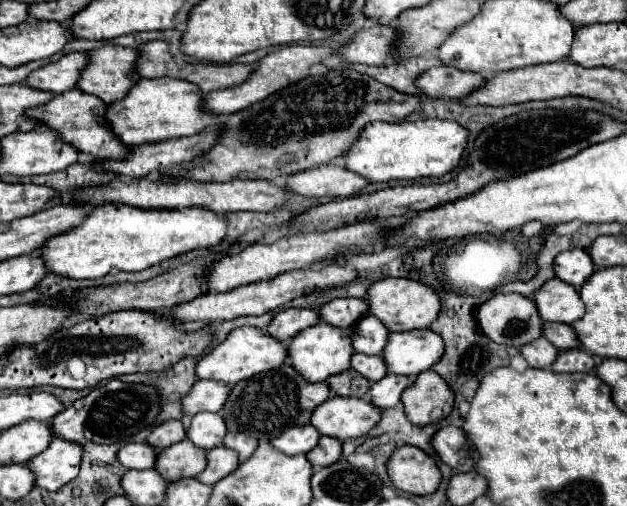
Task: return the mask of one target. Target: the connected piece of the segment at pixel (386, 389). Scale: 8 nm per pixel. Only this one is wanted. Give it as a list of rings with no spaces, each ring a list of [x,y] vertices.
[[[387,374],[383,380],[371,384],[371,404],[377,408],[393,408],[399,400],[401,400],[401,392],[407,388],[407,384],[411,384],[413,378],[407,376],[395,376],[395,374]]]

